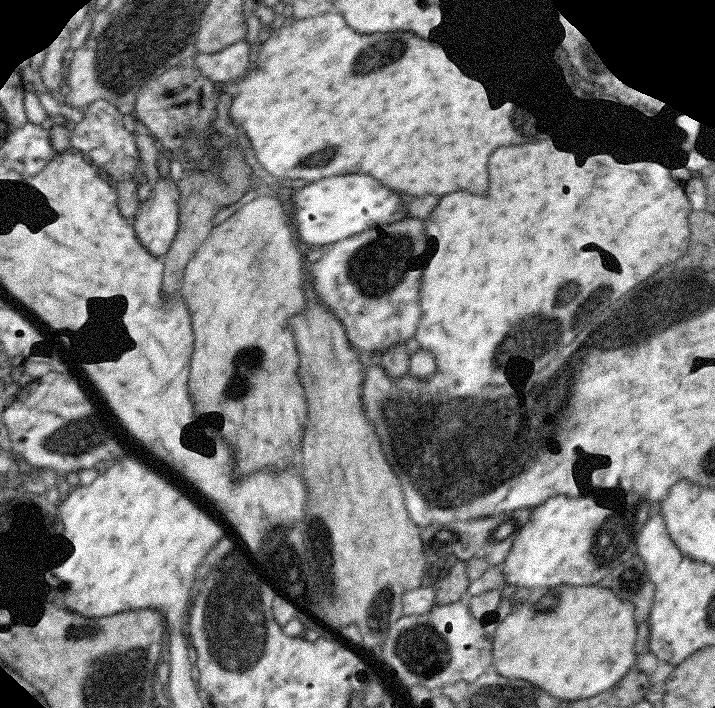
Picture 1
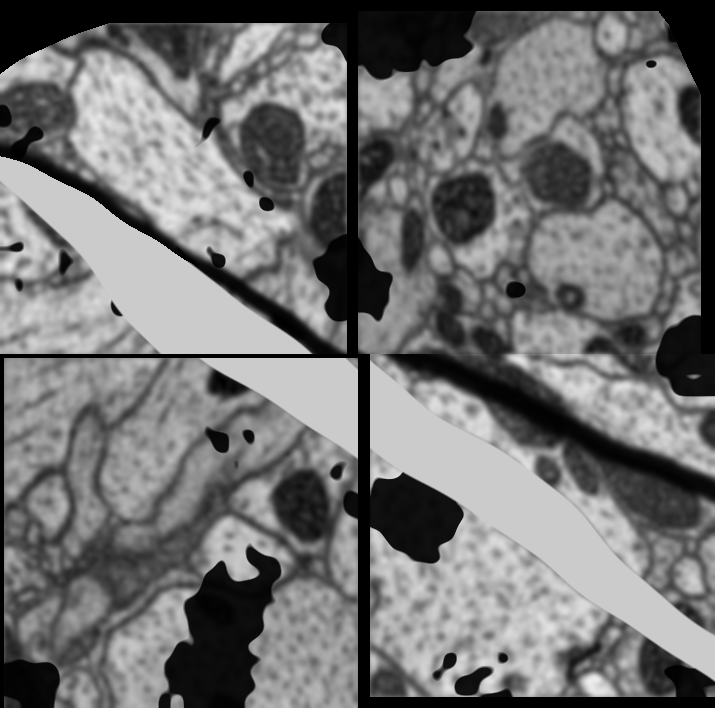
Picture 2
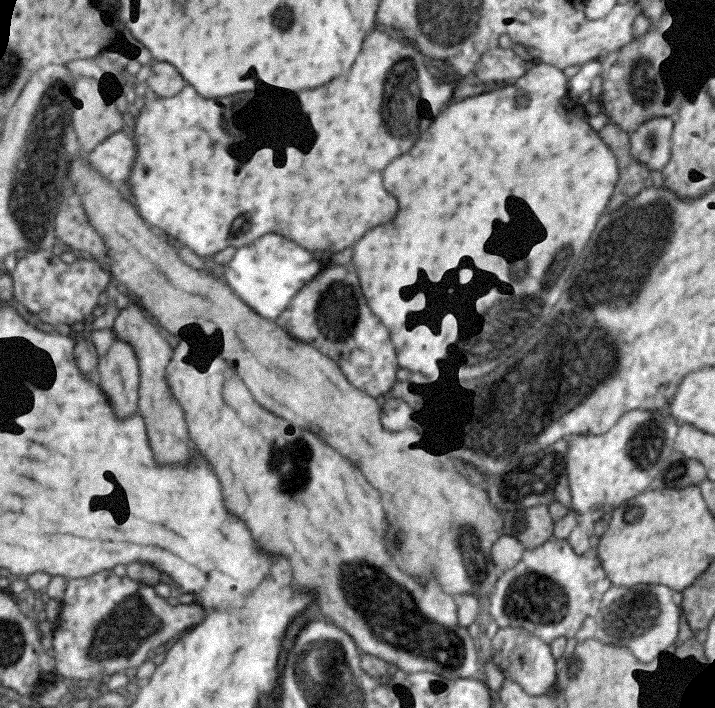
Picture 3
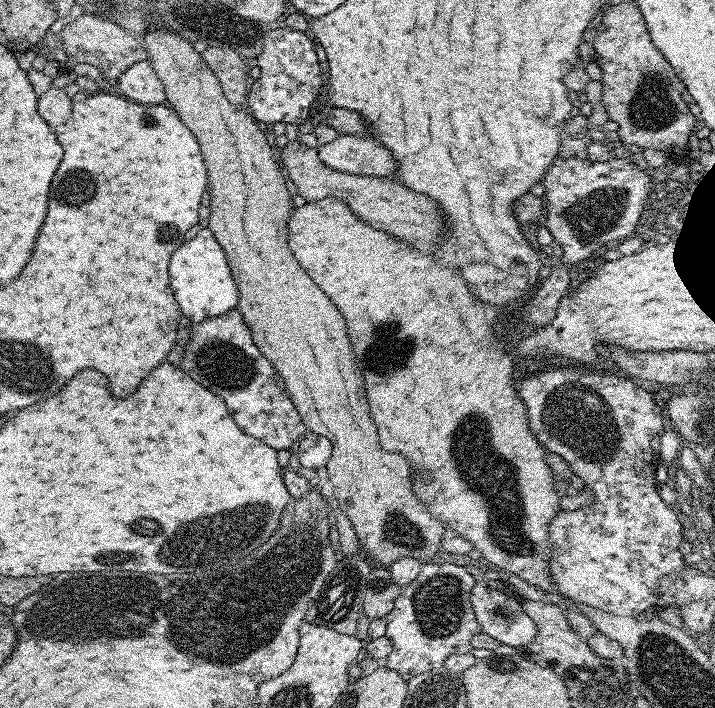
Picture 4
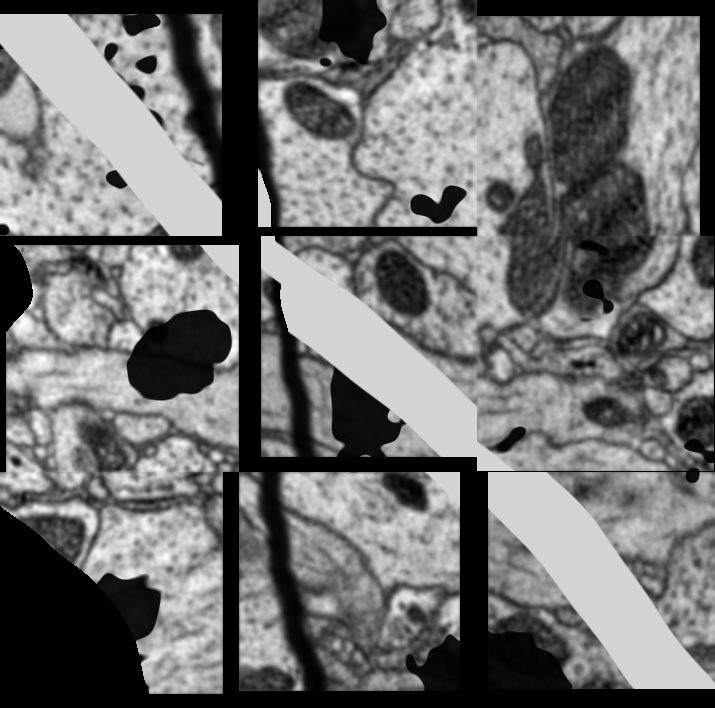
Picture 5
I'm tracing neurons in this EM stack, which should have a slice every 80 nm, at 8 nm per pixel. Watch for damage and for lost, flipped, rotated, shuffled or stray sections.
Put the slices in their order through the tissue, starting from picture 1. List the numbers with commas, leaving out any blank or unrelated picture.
1, 2, 3, 4, 5

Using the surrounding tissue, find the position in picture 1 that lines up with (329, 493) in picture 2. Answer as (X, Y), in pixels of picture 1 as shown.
(401, 281)

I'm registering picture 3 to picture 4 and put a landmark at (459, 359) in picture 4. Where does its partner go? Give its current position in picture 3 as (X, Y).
(297, 543)

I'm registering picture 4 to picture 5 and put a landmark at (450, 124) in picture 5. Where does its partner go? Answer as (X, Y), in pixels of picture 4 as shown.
(70, 468)

